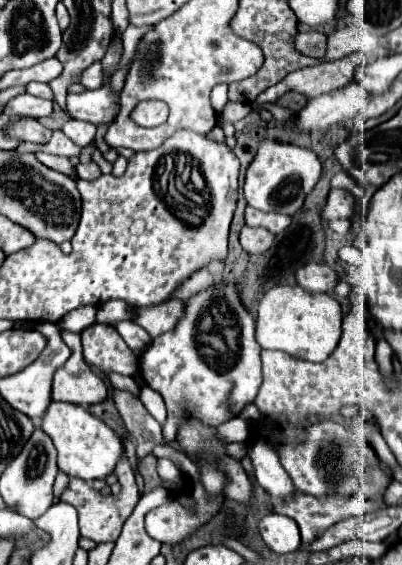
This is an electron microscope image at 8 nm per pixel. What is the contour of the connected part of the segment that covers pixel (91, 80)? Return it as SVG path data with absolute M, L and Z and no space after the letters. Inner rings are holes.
M89 68L83 72L81 76L81 84L91 90L91 88L99 88L101 86L101 68Z

